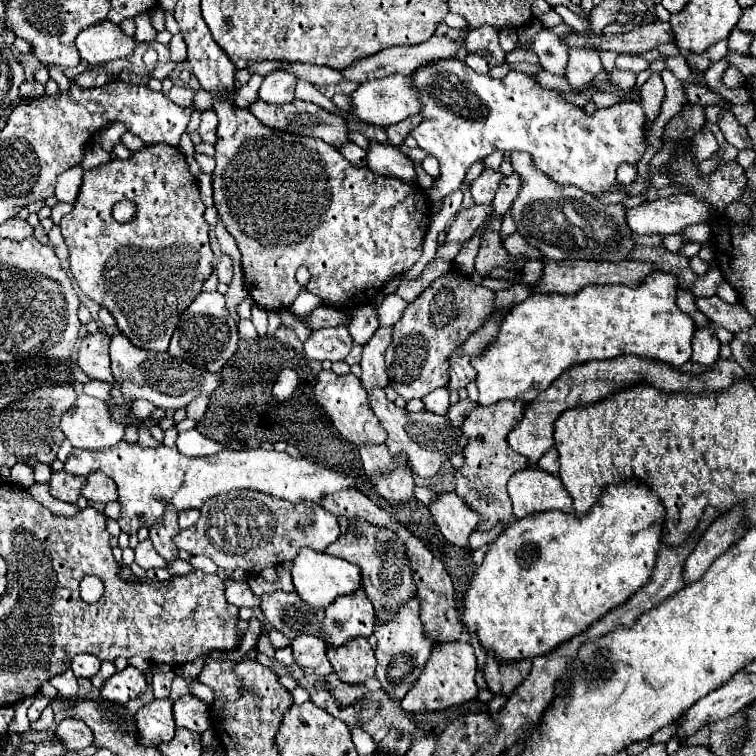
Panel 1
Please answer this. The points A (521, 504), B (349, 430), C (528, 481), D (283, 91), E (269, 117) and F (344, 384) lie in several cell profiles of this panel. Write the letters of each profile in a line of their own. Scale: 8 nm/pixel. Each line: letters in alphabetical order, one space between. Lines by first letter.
A C
B F
D
E

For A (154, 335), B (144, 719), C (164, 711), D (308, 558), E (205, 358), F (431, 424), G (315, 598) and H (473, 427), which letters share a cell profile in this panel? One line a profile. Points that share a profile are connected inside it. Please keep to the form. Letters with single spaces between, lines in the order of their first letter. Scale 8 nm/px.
A
B C
D G
E
F
H

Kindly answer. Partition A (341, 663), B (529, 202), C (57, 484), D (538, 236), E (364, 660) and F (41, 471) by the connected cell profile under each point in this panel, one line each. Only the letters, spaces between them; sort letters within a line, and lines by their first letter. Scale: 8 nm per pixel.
A E
B D
C
F

